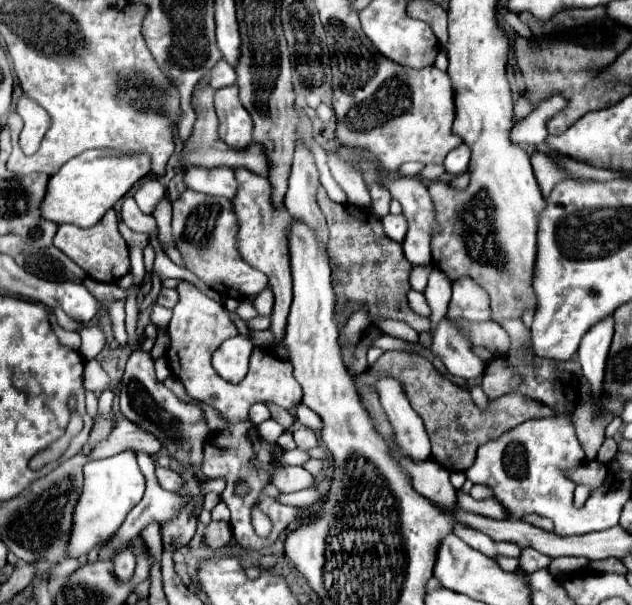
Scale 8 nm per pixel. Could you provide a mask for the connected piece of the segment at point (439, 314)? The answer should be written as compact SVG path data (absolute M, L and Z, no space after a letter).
M432 267L428 285L424 289L428 305L432 309L432 327L436 325L436 319L446 317L446 309L450 303L450 285L452 285L452 281L448 279L448 275L444 271L440 271L438 267Z

